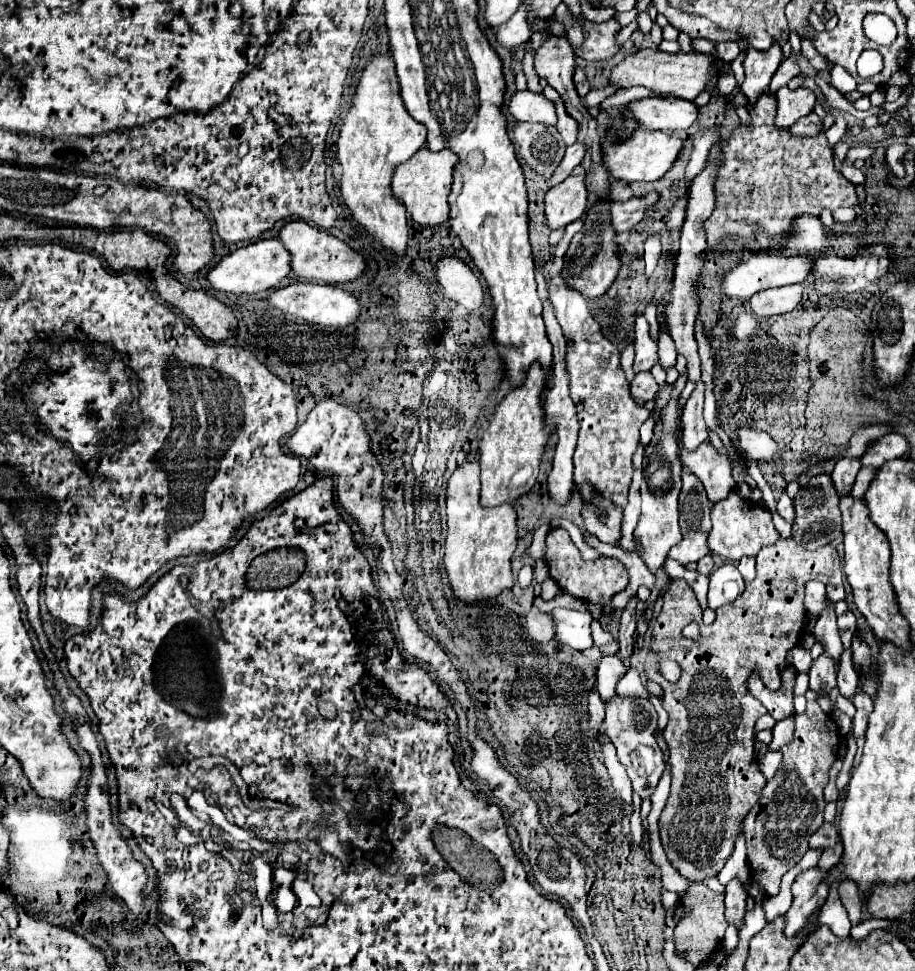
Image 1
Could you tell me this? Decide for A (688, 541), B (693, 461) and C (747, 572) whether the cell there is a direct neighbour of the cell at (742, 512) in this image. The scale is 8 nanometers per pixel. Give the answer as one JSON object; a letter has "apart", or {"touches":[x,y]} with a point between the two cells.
{"A":{"touches":[711,528]},"B":{"touches":[723,497]},"C":{"touches":[746,555]}}

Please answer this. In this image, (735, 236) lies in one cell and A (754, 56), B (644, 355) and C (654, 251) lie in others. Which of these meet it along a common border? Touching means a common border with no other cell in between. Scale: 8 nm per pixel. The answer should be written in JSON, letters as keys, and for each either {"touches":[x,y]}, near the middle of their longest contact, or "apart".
{"A":{"touches":[755,99]},"B":"apart","C":"apart"}

